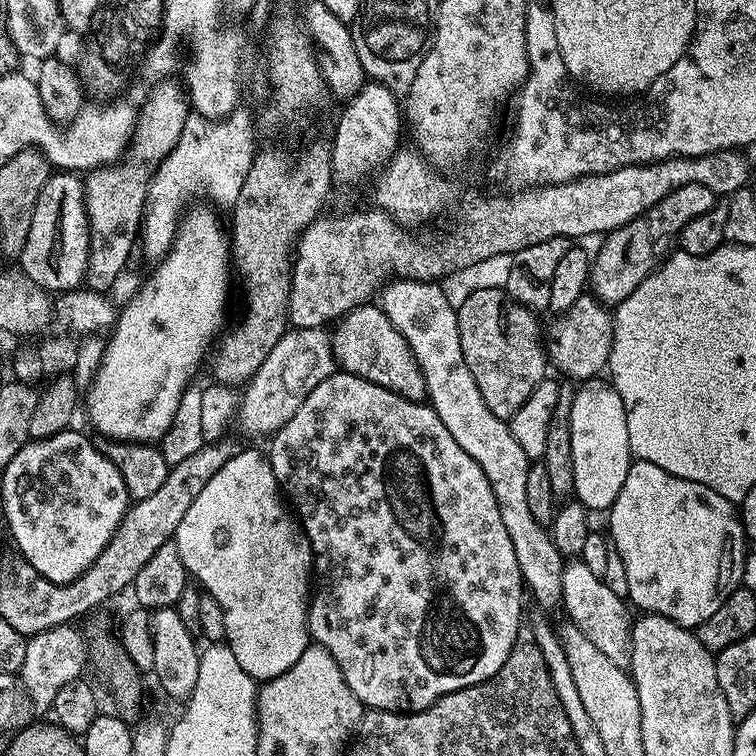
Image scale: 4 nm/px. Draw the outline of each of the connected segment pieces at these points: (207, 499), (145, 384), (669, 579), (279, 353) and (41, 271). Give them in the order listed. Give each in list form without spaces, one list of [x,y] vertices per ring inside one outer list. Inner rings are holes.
[[[252,448],[245,452],[244,449],[237,451],[236,456],[230,458],[230,462],[226,462],[226,466],[222,466],[222,470],[210,478],[210,482],[206,482],[202,494],[190,502],[186,518],[178,522],[174,543],[178,554],[182,554],[189,577],[207,595],[212,596],[218,606],[222,606],[226,622],[224,640],[234,658],[238,658],[238,666],[242,666],[252,680],[263,682],[278,678],[278,674],[290,670],[290,666],[302,658],[310,646],[308,606],[310,573],[314,568],[312,547],[299,519],[282,499],[280,485],[274,478],[272,461],[265,453],[263,456]]]
[[[189,207],[183,213],[179,222],[179,228],[176,231],[176,238],[167,254],[155,265],[156,268],[152,272],[152,277],[141,286],[136,292],[136,297],[129,302],[123,309],[119,309],[118,315],[114,321],[114,327],[111,329],[112,336],[107,337],[108,345],[104,351],[102,362],[96,371],[96,377],[92,379],[92,383],[86,389],[86,408],[88,404],[88,420],[94,427],[100,431],[99,435],[104,438],[113,440],[126,440],[129,442],[160,442],[166,435],[168,428],[171,426],[171,420],[178,410],[180,399],[196,376],[196,371],[200,368],[200,363],[204,360],[204,355],[208,352],[208,347],[212,344],[212,339],[220,332],[220,327],[224,324],[224,307],[228,304],[228,264],[233,263],[233,251],[230,247],[230,236],[220,225],[220,220],[208,208]]]
[[[633,459],[626,482],[622,482],[622,490],[607,516],[612,527],[610,540],[614,551],[622,558],[622,566],[626,566],[627,599],[633,605],[636,603],[641,613],[665,616],[675,624],[695,630],[722,606],[722,602],[726,602],[726,598],[730,598],[730,594],[734,594],[736,588],[741,587],[746,537],[738,508],[733,501],[710,490],[710,486],[666,474],[666,470],[654,466],[654,462]]]
[[[289,327],[274,350],[266,357],[266,362],[252,376],[243,391],[238,411],[238,420],[244,423],[248,432],[268,432],[272,434],[290,422],[302,406],[306,394],[318,386],[333,372],[337,371],[338,363],[333,352],[333,337],[324,328],[293,328]]]
[[[64,170],[59,174],[52,174],[34,206],[33,217],[30,223],[30,232],[26,240],[18,249],[20,268],[33,280],[37,289],[45,293],[71,293],[85,283],[84,275],[88,269],[88,211],[84,205],[84,185],[79,175]]]

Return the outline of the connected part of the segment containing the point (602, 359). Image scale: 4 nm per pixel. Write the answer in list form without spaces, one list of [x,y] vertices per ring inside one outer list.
[[[591,294],[580,296],[574,306],[555,317],[552,341],[547,341],[546,352],[551,363],[552,360],[556,363],[561,377],[569,376],[575,382],[583,382],[599,377],[607,369],[612,353],[612,318],[613,313]]]

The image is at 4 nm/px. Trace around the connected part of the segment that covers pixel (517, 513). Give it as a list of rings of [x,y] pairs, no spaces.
[[[398,280],[391,281],[383,289],[382,307],[390,318],[390,322],[402,334],[402,338],[408,340],[412,353],[426,378],[428,386],[427,403],[442,418],[442,426],[450,430],[454,442],[482,466],[482,474],[490,482],[494,490],[494,498],[498,498],[498,510],[502,510],[502,523],[506,525],[506,531],[510,534],[510,542],[514,545],[514,555],[518,558],[520,572],[524,575],[527,591],[544,608],[561,607],[564,591],[562,590],[562,574],[566,563],[565,557],[554,546],[549,529],[535,520],[534,514],[530,514],[529,504],[526,503],[526,476],[530,465],[526,450],[518,446],[514,434],[510,434],[507,420],[494,418],[490,414],[490,406],[482,402],[482,394],[478,394],[478,382],[474,382],[474,374],[470,374],[470,366],[464,364],[462,358],[462,342],[458,342],[458,318],[454,304],[448,301],[446,293],[440,289],[441,285],[426,280]]]

